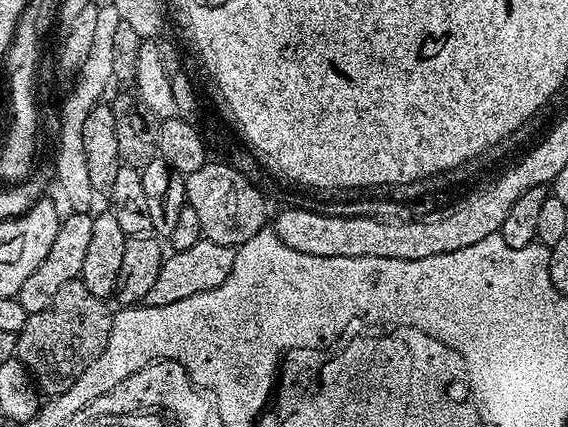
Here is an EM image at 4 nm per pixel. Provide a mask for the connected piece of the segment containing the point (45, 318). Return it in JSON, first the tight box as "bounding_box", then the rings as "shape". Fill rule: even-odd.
{"bounding_box":[16,279,113,399],"shape":[[[78,279],[65,283],[54,295],[54,299],[42,311],[34,311],[26,319],[26,327],[16,334],[16,356],[28,368],[28,373],[36,383],[36,388],[45,398],[51,399],[64,393],[86,371],[94,365],[106,351],[106,343],[112,330],[113,310],[108,310],[109,302],[94,295]]]}

